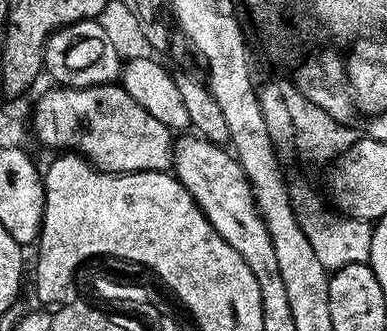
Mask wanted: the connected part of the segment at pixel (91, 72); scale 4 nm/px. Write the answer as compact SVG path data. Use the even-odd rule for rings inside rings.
M79 19L77 23L68 23L65 27L57 27L44 44L44 71L56 78L61 87L93 87L103 83L116 83L122 75L122 58L116 52L108 31L103 22L95 19Z

